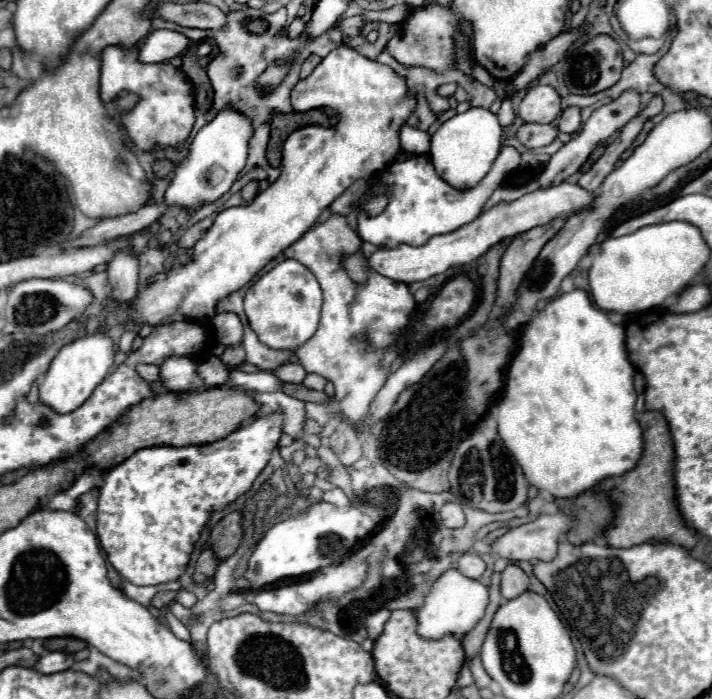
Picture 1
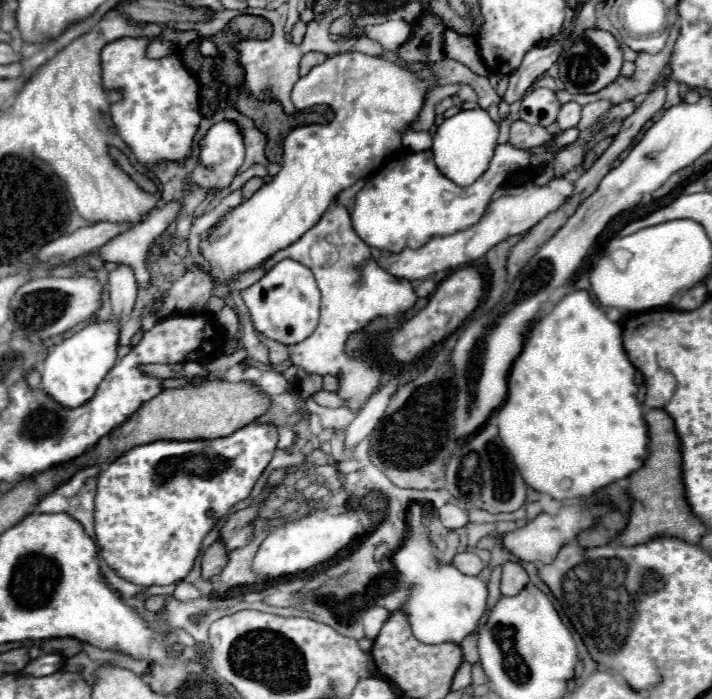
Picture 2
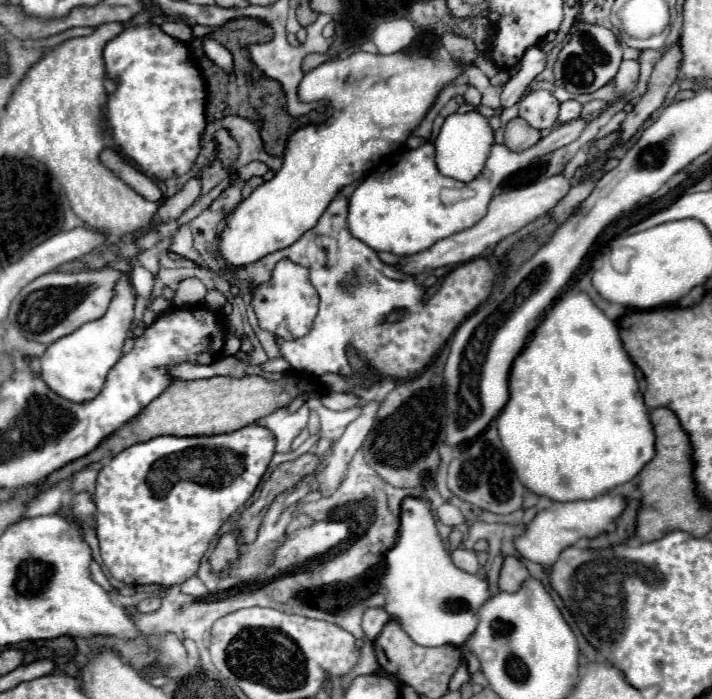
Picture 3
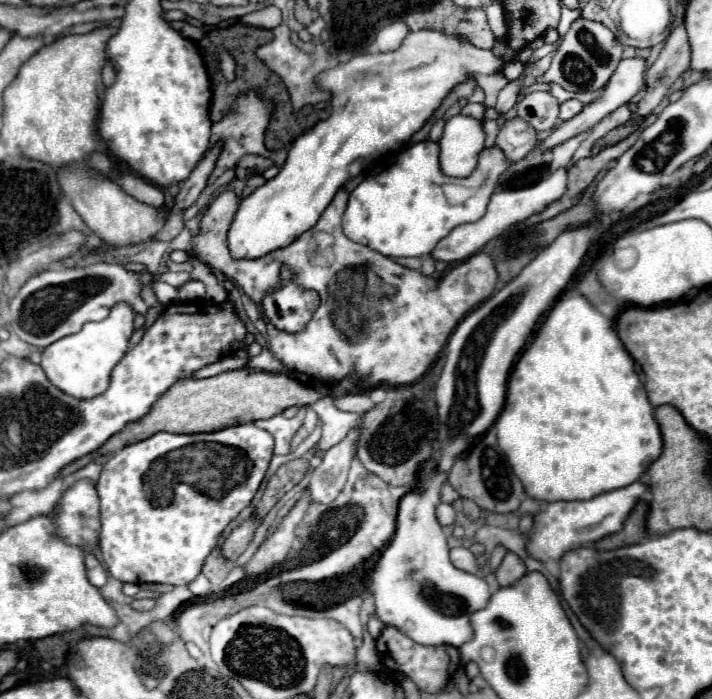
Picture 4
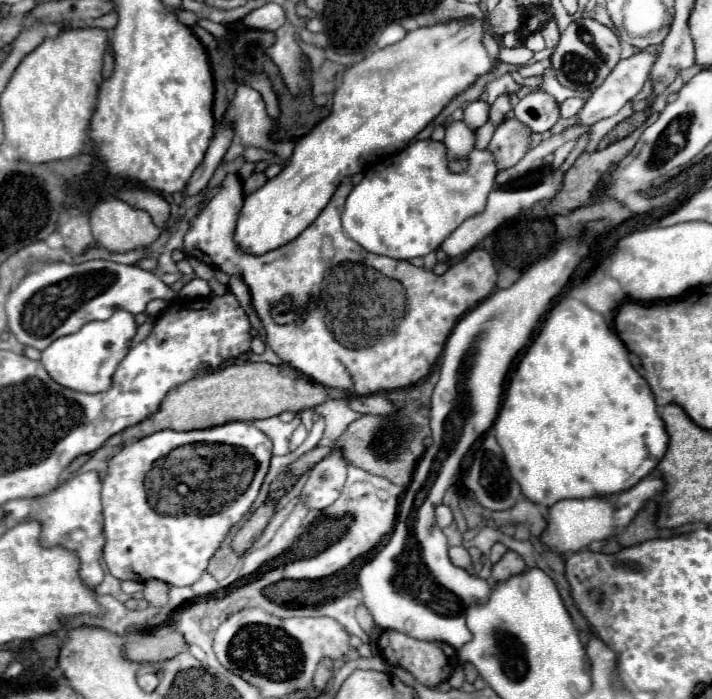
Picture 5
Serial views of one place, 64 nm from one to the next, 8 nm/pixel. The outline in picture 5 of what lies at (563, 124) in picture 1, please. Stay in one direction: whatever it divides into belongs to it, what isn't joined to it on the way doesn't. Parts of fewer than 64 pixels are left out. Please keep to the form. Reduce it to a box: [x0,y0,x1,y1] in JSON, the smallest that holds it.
[560,98,584,118]

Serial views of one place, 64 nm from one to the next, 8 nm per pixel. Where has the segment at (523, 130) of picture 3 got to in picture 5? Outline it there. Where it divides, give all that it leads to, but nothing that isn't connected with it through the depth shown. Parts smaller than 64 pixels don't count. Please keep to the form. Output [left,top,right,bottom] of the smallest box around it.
[488,118,532,170]

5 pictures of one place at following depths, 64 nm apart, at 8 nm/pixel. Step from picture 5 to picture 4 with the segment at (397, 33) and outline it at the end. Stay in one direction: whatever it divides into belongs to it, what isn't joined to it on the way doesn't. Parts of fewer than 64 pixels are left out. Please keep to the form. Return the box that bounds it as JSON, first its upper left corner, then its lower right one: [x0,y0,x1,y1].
[376,22,410,52]

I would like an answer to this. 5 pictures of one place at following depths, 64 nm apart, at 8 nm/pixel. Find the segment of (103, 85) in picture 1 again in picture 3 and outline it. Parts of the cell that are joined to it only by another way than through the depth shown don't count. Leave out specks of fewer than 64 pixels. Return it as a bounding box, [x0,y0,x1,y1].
[104,14,206,180]

